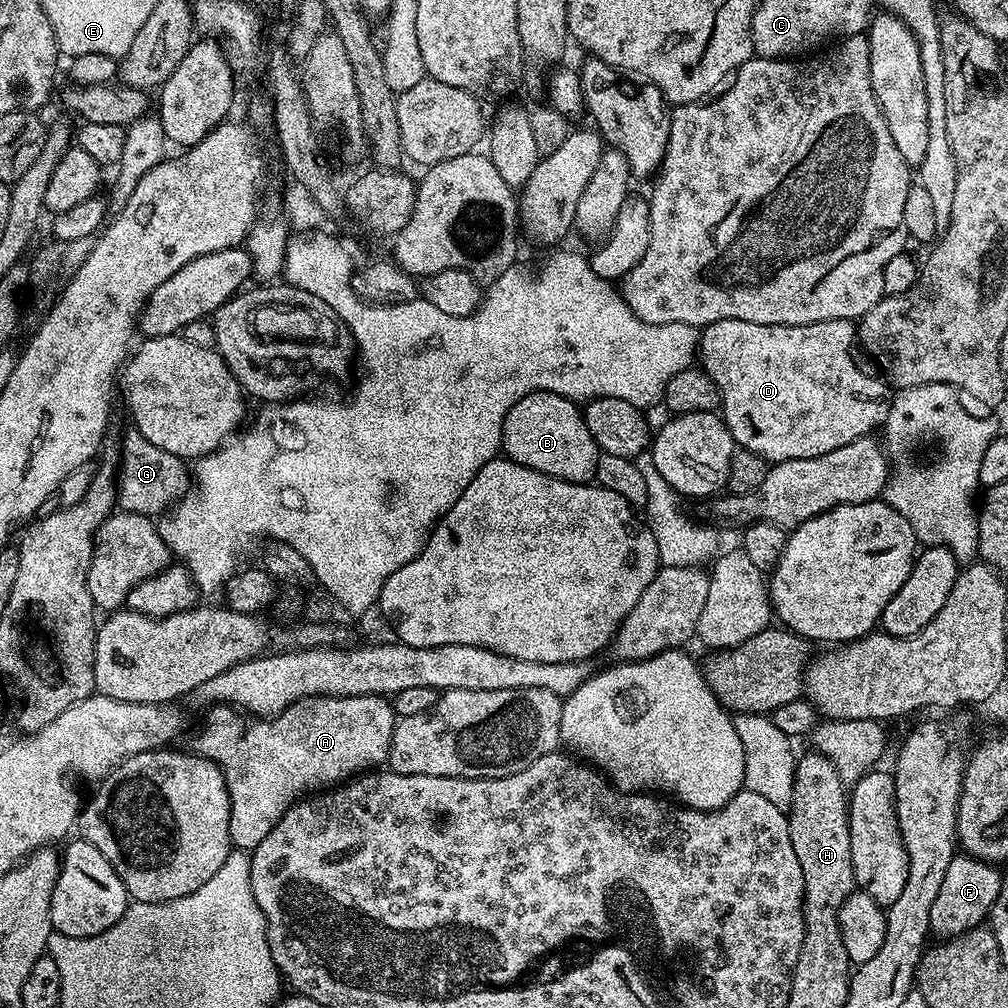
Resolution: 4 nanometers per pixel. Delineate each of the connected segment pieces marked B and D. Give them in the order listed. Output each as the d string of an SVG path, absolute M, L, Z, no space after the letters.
M531 392L514 402L510 414L506 414L504 419L502 452L507 459L518 462L530 470L538 470L542 474L571 484L589 483L596 475L598 449L594 438L590 438L590 430L586 430L584 413L573 401L559 392Z
M719 320L713 324L704 325L699 333L698 364L718 386L724 425L730 430L732 439L739 447L750 450L769 462L818 458L818 454L830 454L830 450L838 450L838 446L846 446L846 442L854 442L858 438L875 433L875 428L877 431L886 422L892 405L893 393L888 392L889 385L883 379L880 381L875 380L872 376L867 376L856 365L856 360L852 357L852 344L854 348L854 324L850 320L827 320L813 324L759 324L741 320Z

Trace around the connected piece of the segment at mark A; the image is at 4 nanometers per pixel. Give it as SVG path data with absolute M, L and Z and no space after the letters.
M308 696L271 718L253 718L219 702L209 708L190 748L195 755L214 761L224 775L230 798L230 838L236 850L255 850L297 800L335 789L383 765L398 719L393 701L383 696Z

